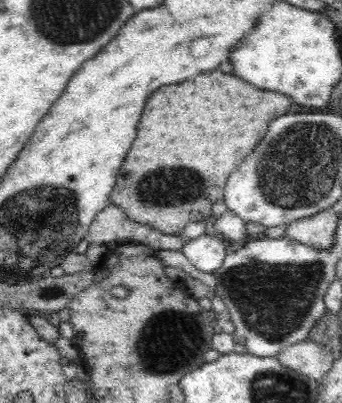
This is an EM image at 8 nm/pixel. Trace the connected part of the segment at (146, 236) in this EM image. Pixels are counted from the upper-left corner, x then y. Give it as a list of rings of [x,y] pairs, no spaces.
[[[113,204],[99,212],[93,223],[89,226],[85,237],[89,242],[97,245],[109,243],[142,243],[155,249],[157,252],[163,250],[181,250],[185,244],[181,238],[172,235],[160,234],[151,225],[140,225],[127,219],[127,216]]]

